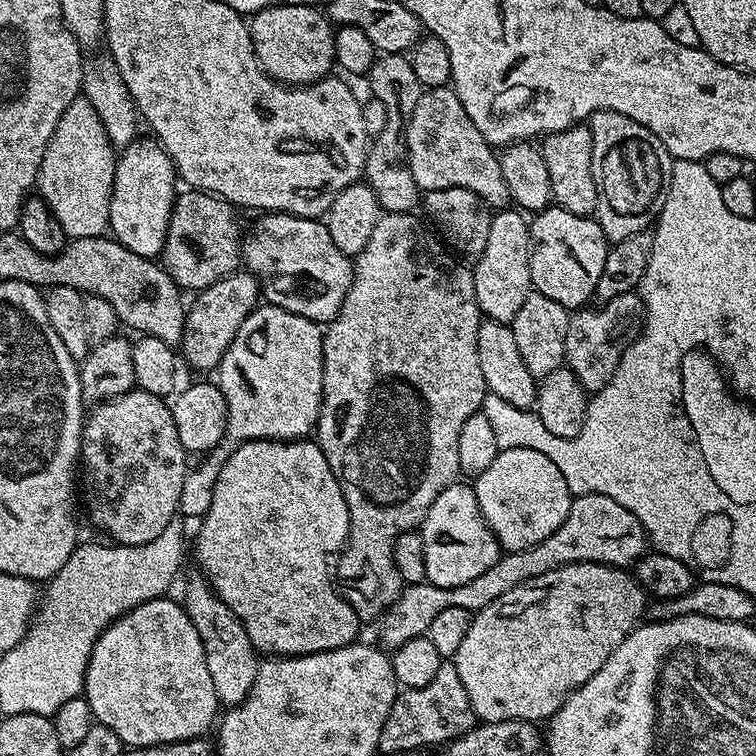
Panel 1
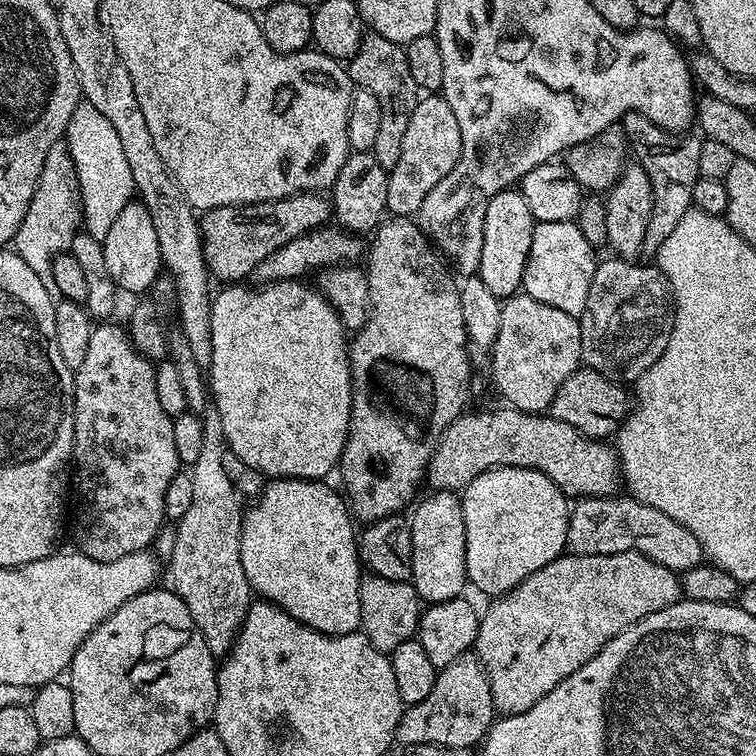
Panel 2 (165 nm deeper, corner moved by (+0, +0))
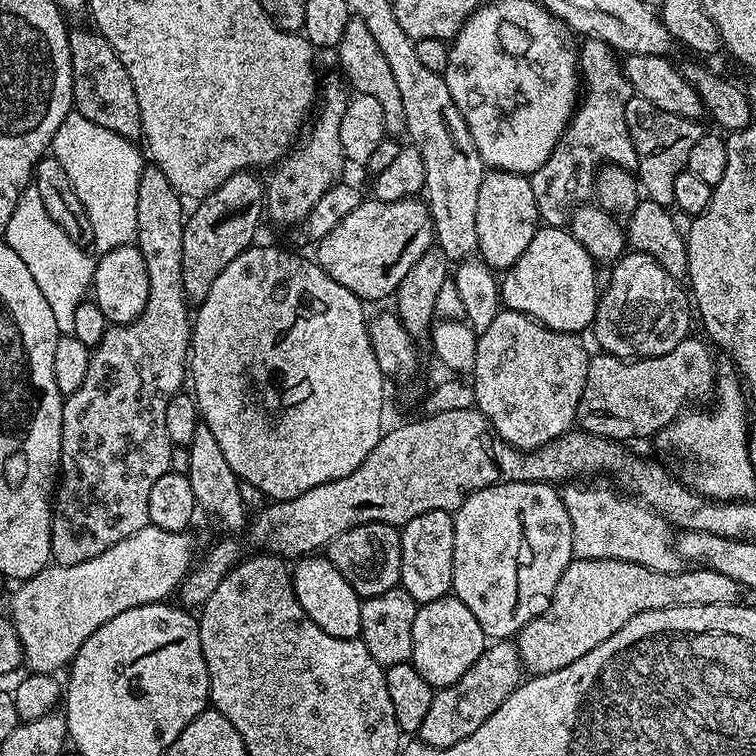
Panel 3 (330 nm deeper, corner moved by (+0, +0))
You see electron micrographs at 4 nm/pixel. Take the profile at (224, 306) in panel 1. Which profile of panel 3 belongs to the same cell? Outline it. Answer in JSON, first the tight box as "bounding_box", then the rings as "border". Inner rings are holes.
{"bounding_box":[314,198,434,302],"border":[[[375,198],[361,199],[360,204],[338,226],[334,226],[326,238],[322,238],[315,245],[316,253],[314,259],[334,282],[339,282],[341,286],[346,286],[362,302],[368,300],[384,300],[393,295],[396,287],[410,274],[414,262],[422,258],[429,248],[434,244],[434,229],[432,227],[432,215],[428,212],[427,203],[420,198],[409,198],[398,202],[382,202]]]}

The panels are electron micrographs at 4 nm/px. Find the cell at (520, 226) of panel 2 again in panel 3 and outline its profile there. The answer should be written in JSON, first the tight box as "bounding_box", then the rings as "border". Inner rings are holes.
{"bounding_box":[476,171,542,270],"border":[[[485,171],[482,186],[478,186],[478,242],[476,252],[479,259],[483,260],[493,270],[506,270],[522,258],[522,250],[530,246],[530,238],[534,238],[537,228],[542,221],[538,214],[538,202],[534,202],[534,190],[531,179],[519,172]]]}

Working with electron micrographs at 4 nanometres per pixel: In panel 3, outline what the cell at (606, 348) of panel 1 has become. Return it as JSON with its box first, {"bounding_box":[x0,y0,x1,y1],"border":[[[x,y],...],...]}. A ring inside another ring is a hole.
{"bounding_box":[594,251,694,360],"border":[[[625,251],[611,268],[608,285],[605,288],[603,285],[596,302],[594,329],[596,328],[596,340],[600,343],[601,353],[616,356],[620,360],[641,360],[670,354],[674,346],[689,339],[688,327],[691,326],[692,320],[694,324],[694,312],[690,307],[689,293],[682,287],[681,281],[666,274],[666,270],[662,270],[660,263],[649,252]]]}

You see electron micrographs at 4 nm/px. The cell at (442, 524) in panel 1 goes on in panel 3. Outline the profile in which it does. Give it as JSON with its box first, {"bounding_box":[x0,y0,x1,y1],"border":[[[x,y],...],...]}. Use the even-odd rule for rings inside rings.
{"bounding_box":[399,510,454,605],"border":[[[430,510],[426,514],[418,514],[410,518],[400,528],[402,542],[402,570],[400,571],[399,587],[403,588],[410,598],[416,600],[417,605],[434,602],[438,598],[452,592],[452,567],[454,566],[454,516],[446,510]]]}

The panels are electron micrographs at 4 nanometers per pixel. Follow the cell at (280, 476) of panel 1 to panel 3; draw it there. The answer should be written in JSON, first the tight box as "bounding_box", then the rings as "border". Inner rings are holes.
{"bounding_box":[291,554,362,640],"border":[[[308,554],[297,559],[295,564],[291,569],[292,585],[302,610],[306,610],[308,617],[319,628],[326,630],[326,634],[343,640],[357,639],[362,626],[362,614],[360,613],[362,597],[354,590],[354,586],[350,586],[350,582],[346,582],[346,578],[342,578],[342,574],[334,570],[327,555]]]}

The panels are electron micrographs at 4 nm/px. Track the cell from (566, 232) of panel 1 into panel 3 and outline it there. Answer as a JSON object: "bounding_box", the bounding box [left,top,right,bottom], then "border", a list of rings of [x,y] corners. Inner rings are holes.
{"bounding_box":[499,226,598,333],"border":[[[541,226],[537,228],[534,238],[530,238],[530,246],[522,250],[522,258],[514,262],[503,273],[499,281],[499,295],[504,308],[526,314],[544,324],[550,330],[559,332],[583,333],[583,328],[593,323],[596,318],[596,302],[598,299],[598,284],[596,288],[596,268],[592,256],[582,250],[582,242],[572,237],[567,227],[550,228]]]}

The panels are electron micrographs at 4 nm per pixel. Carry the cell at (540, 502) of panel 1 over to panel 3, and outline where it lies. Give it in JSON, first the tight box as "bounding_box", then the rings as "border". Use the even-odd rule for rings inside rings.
{"bounding_box":[452,484,573,641],"border":[[[491,484],[489,488],[469,494],[454,513],[452,592],[466,602],[470,614],[478,618],[485,637],[493,641],[515,637],[535,616],[544,614],[566,566],[573,559],[570,514],[563,495],[553,485]]]}

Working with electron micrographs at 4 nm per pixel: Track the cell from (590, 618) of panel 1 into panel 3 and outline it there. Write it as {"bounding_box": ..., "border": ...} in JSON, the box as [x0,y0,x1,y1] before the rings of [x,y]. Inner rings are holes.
{"bounding_box":[514,559,742,676],"border":[[[573,559],[572,563],[566,566],[544,614],[535,616],[515,637],[514,643],[520,652],[523,671],[532,676],[541,676],[554,670],[562,670],[562,666],[578,662],[582,654],[590,654],[594,646],[602,646],[602,642],[606,642],[610,634],[618,634],[618,630],[622,630],[622,626],[626,626],[630,618],[643,612],[674,606],[726,606],[735,604],[741,599],[742,589],[734,582],[734,578],[726,578],[726,574],[718,574],[716,570],[699,566],[688,566],[685,569],[685,572],[683,570],[663,572],[621,560]]]}

